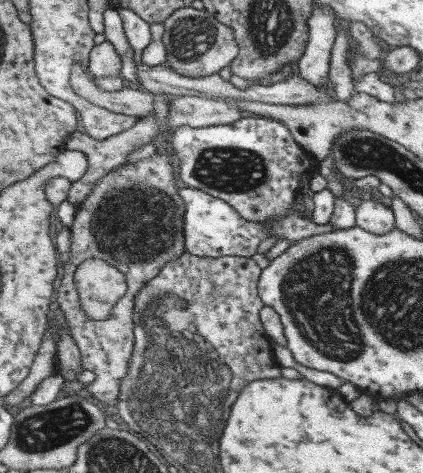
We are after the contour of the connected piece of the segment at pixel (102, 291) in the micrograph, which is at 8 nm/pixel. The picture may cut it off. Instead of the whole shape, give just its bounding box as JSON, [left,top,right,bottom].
[76,259,128,321]

